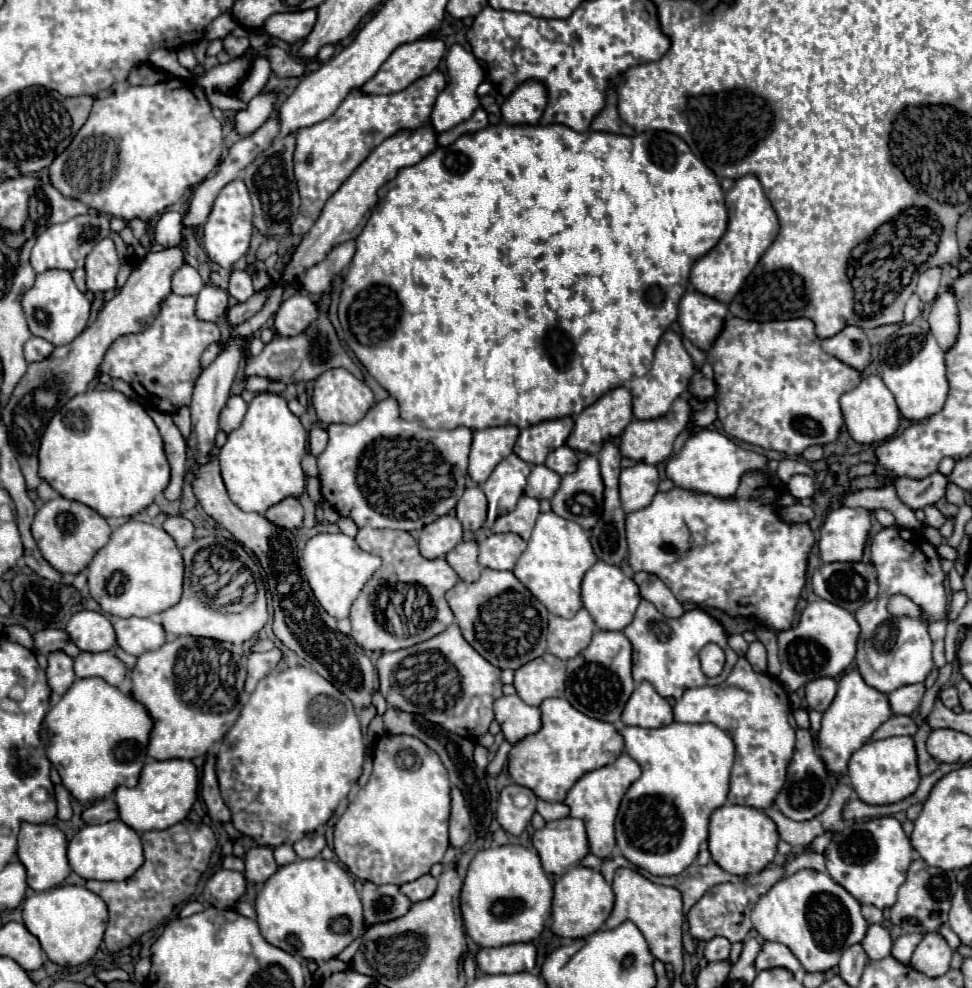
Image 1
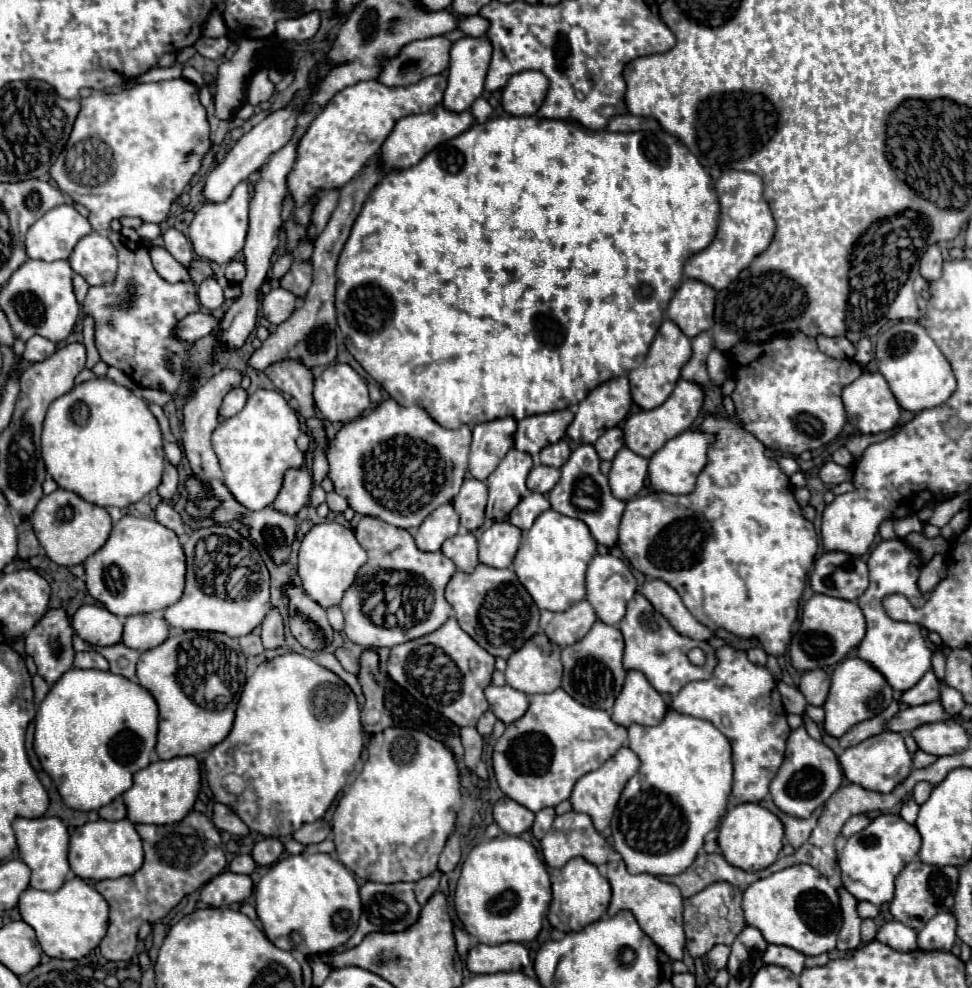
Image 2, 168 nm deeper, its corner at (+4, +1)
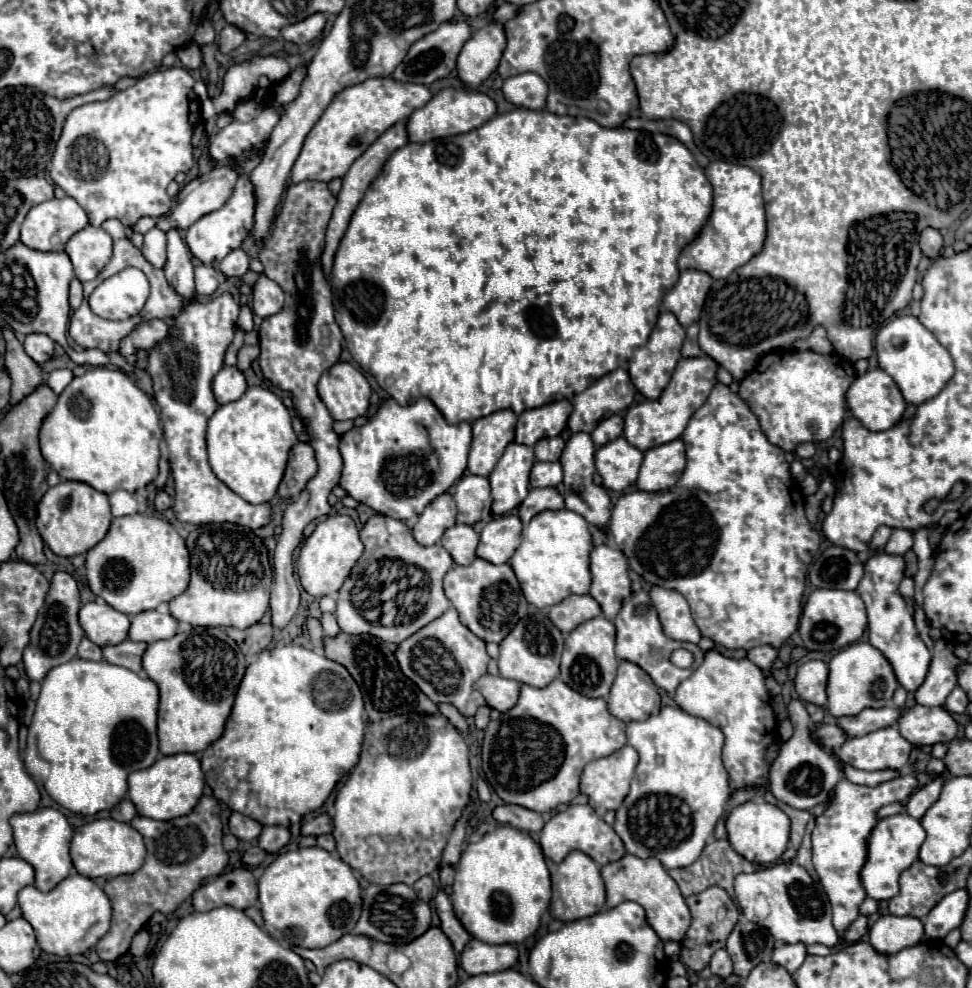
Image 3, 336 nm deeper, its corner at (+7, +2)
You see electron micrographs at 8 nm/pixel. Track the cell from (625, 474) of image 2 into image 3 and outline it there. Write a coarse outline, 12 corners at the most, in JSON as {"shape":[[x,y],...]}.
{"shape":[[624,437],[596,449],[604,487],[624,491],[638,477],[642,451]]}

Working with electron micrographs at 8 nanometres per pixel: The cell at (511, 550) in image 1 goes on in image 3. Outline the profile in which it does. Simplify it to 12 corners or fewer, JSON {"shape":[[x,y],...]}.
{"shape":[[518,515],[492,519],[476,555],[508,563],[522,541]]}

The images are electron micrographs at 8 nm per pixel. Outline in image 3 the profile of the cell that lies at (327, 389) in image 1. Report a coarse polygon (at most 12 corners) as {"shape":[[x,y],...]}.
{"shape":[[350,363],[318,381],[332,419],[368,413],[370,383]]}

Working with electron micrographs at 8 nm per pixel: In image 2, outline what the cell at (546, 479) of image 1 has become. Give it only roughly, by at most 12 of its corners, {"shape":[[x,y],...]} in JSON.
{"shape":[[533,466],[527,478],[531,492],[547,494],[559,482],[557,468]]}

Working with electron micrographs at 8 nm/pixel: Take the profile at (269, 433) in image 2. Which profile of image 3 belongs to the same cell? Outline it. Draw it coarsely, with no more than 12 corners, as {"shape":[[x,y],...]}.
{"shape":[[248,387],[208,419],[216,477],[256,505],[298,443],[278,395]]}

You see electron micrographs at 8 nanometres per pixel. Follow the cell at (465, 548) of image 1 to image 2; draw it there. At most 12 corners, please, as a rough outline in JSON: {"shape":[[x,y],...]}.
{"shape":[[471,532],[449,538],[441,550],[461,572],[471,574],[477,540]]}

